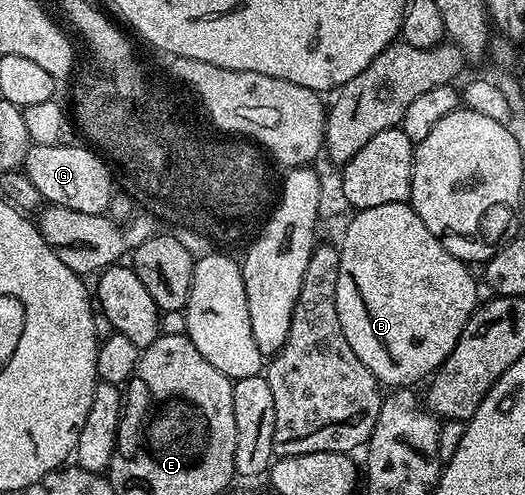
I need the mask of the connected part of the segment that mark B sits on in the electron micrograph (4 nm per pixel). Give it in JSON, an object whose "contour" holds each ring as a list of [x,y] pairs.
{"contour":[[[405,202],[380,204],[380,208],[360,210],[353,216],[355,218],[347,224],[346,235],[343,236],[342,242],[340,241],[338,252],[340,268],[336,280],[336,312],[340,316],[340,328],[344,328],[344,336],[348,340],[348,344],[352,344],[352,352],[356,352],[356,356],[360,356],[360,360],[364,360],[364,364],[376,375],[379,383],[386,385],[387,382],[387,387],[390,388],[413,387],[415,385],[413,382],[418,382],[421,378],[429,379],[452,352],[452,348],[456,348],[456,340],[460,336],[464,324],[468,324],[468,320],[479,305],[478,286],[474,283],[473,276],[470,275],[471,267],[467,263],[461,262],[456,256],[449,254],[438,238],[432,236],[432,232],[428,232],[428,228],[424,228],[424,220],[420,220],[420,216],[416,216],[413,206]]]}

